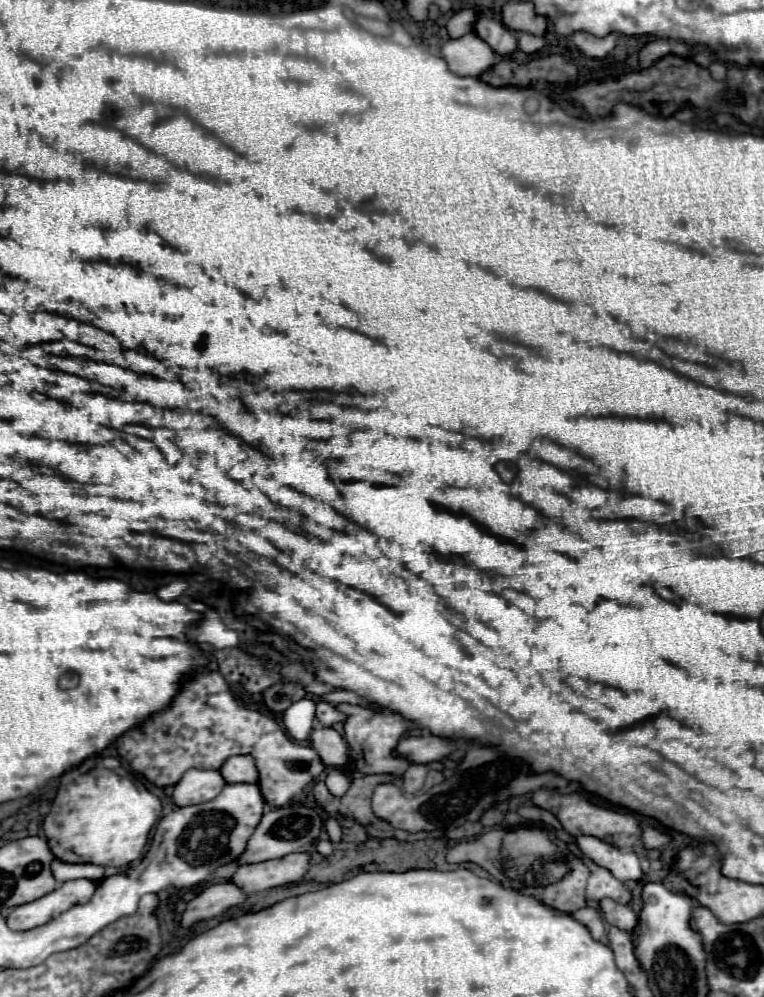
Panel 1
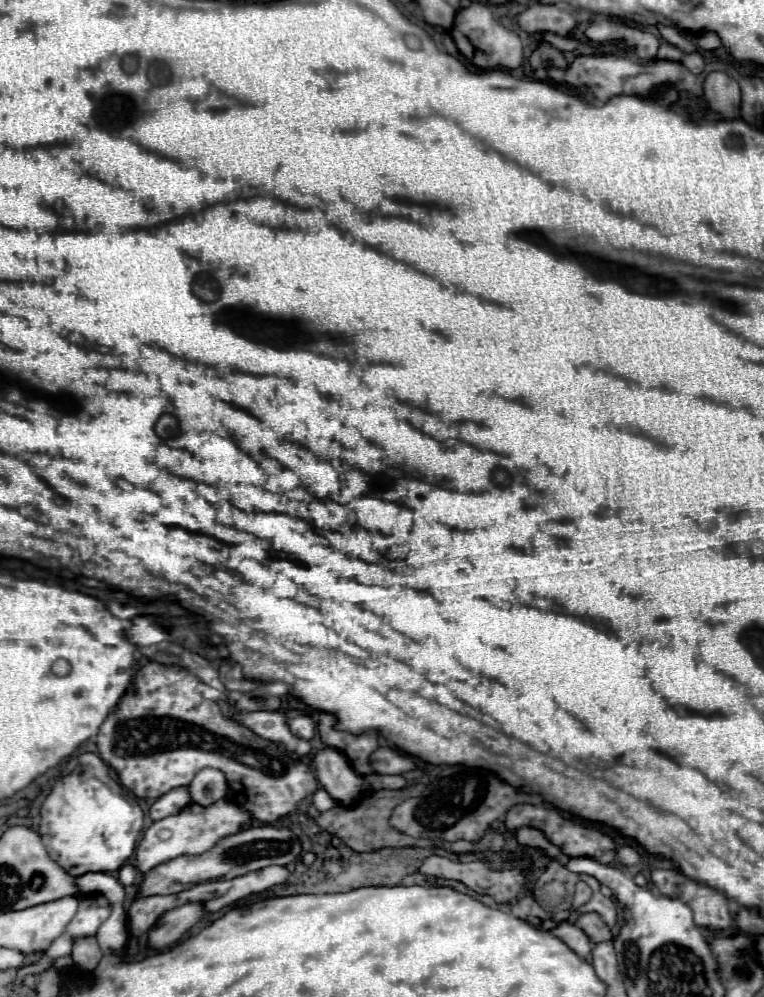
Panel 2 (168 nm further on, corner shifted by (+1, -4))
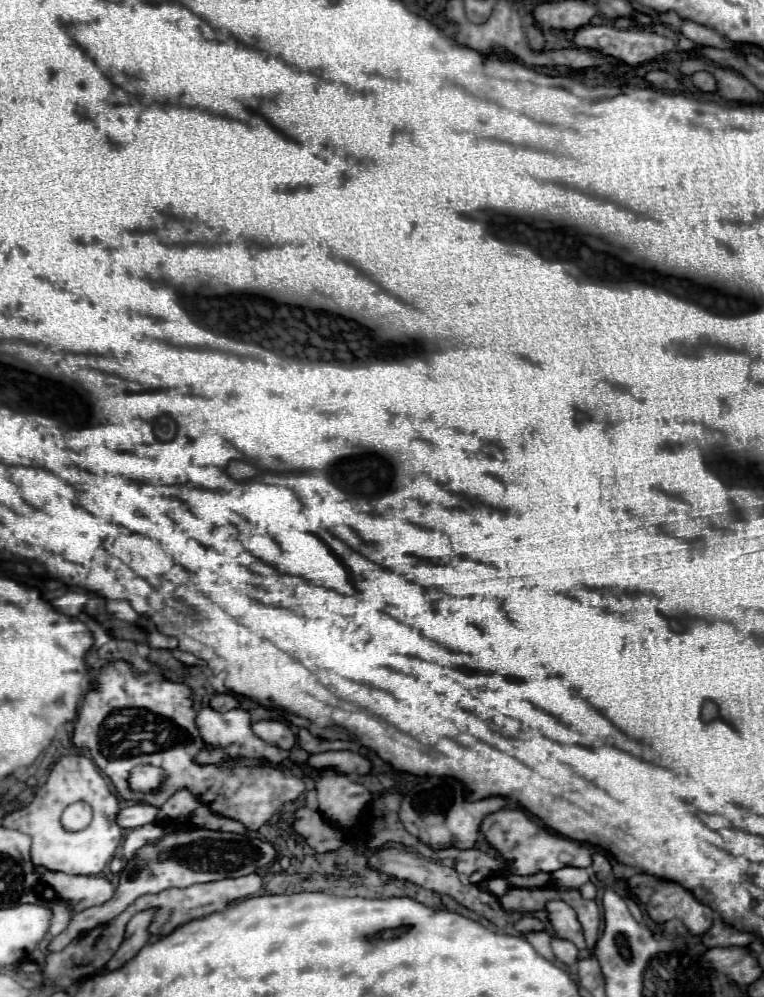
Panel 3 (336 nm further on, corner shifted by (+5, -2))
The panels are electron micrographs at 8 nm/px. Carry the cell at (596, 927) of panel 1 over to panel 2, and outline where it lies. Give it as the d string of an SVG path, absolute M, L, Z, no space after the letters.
M563 922L557 928L551 930L555 936L559 936L565 944L569 944L569 948L573 948L579 956L583 956L585 960L591 958L591 938L573 922Z

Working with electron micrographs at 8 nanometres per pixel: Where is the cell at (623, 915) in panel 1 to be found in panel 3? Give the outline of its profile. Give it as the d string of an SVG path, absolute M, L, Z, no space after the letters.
M563 900L547 902L545 910L549 914L549 922L551 922L553 934L557 938L573 942L579 950L585 950L585 938L581 934L581 924L577 922L575 910L569 904L565 904Z

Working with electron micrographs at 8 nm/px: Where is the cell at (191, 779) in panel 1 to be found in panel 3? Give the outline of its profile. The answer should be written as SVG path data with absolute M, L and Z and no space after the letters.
M133 804L133 806L121 808L121 810L117 812L117 816L115 816L115 822L117 822L117 826L121 826L123 830L139 828L139 826L145 826L145 824L155 822L157 810L159 810L159 808L149 806L149 804Z

